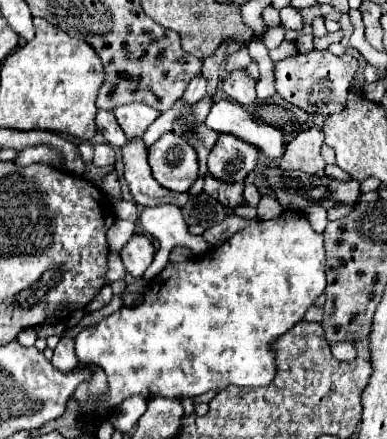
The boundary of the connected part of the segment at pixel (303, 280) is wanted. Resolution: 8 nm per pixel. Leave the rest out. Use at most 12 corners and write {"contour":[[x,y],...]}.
{"contour":[[302,211],[76,335],[130,395],[264,387],[326,287]]}

